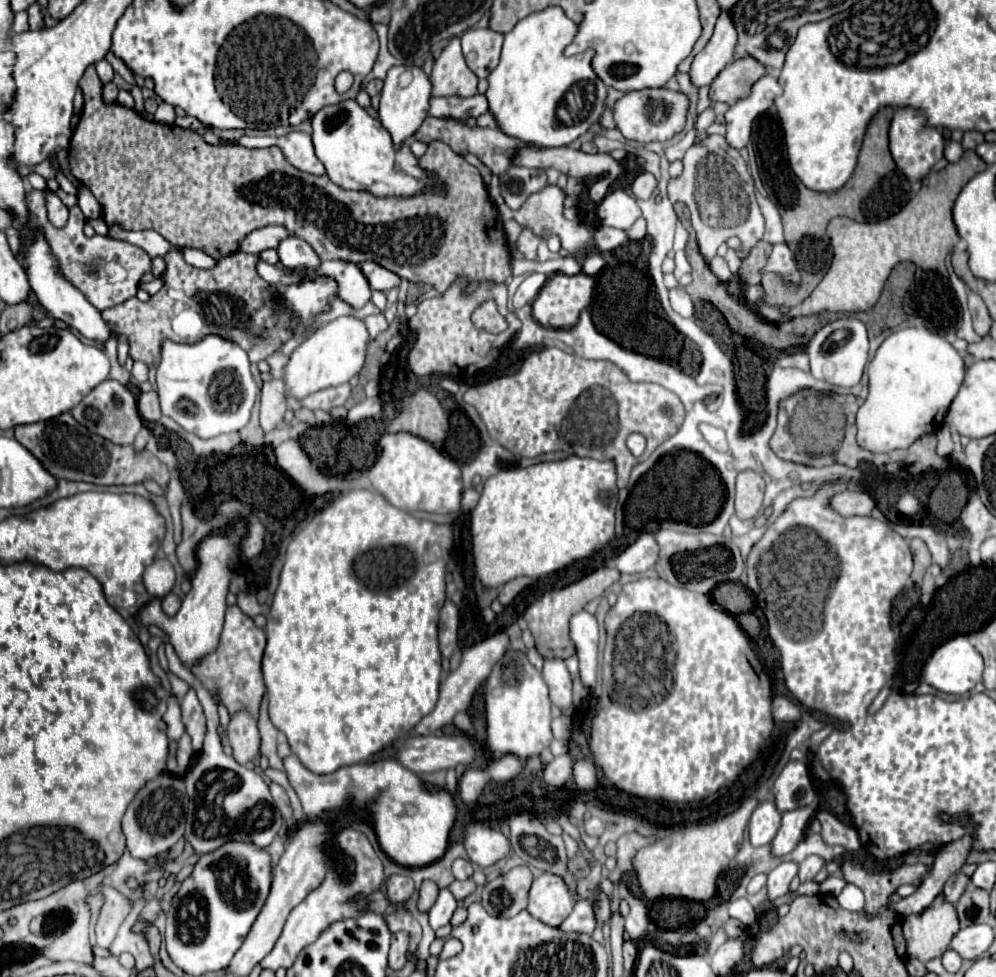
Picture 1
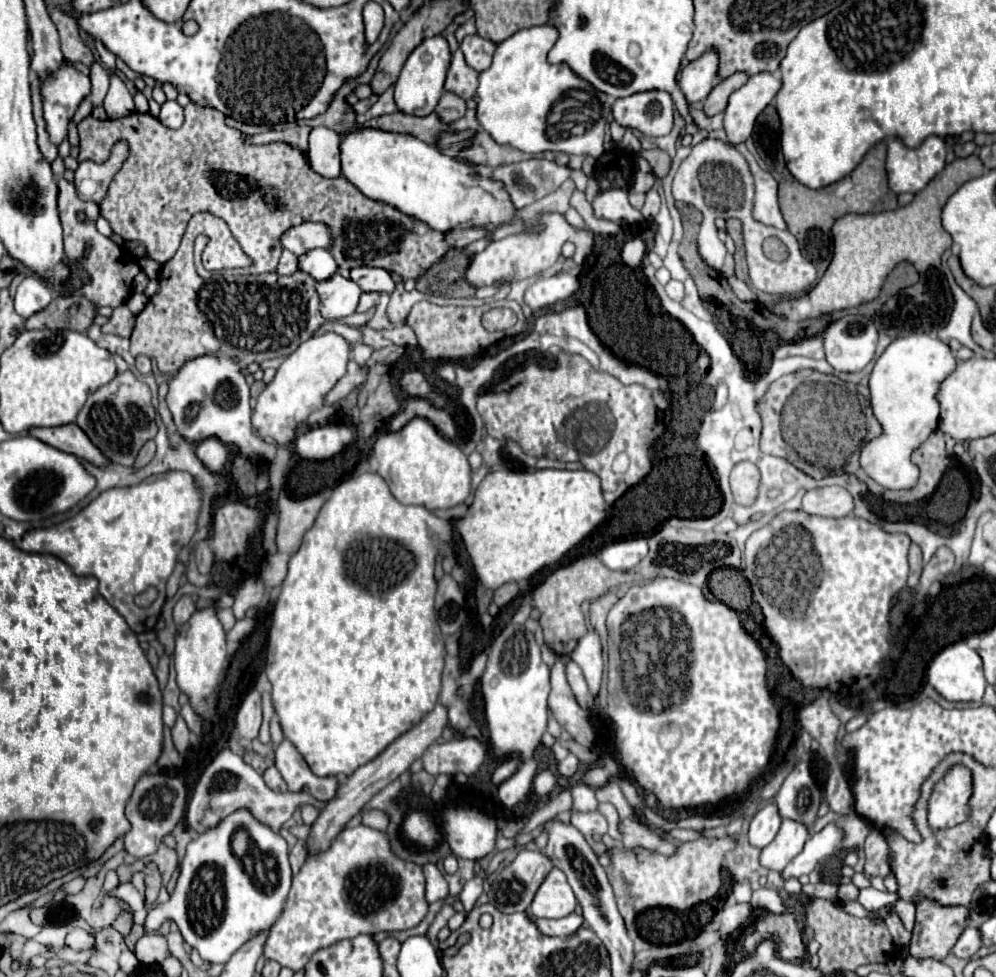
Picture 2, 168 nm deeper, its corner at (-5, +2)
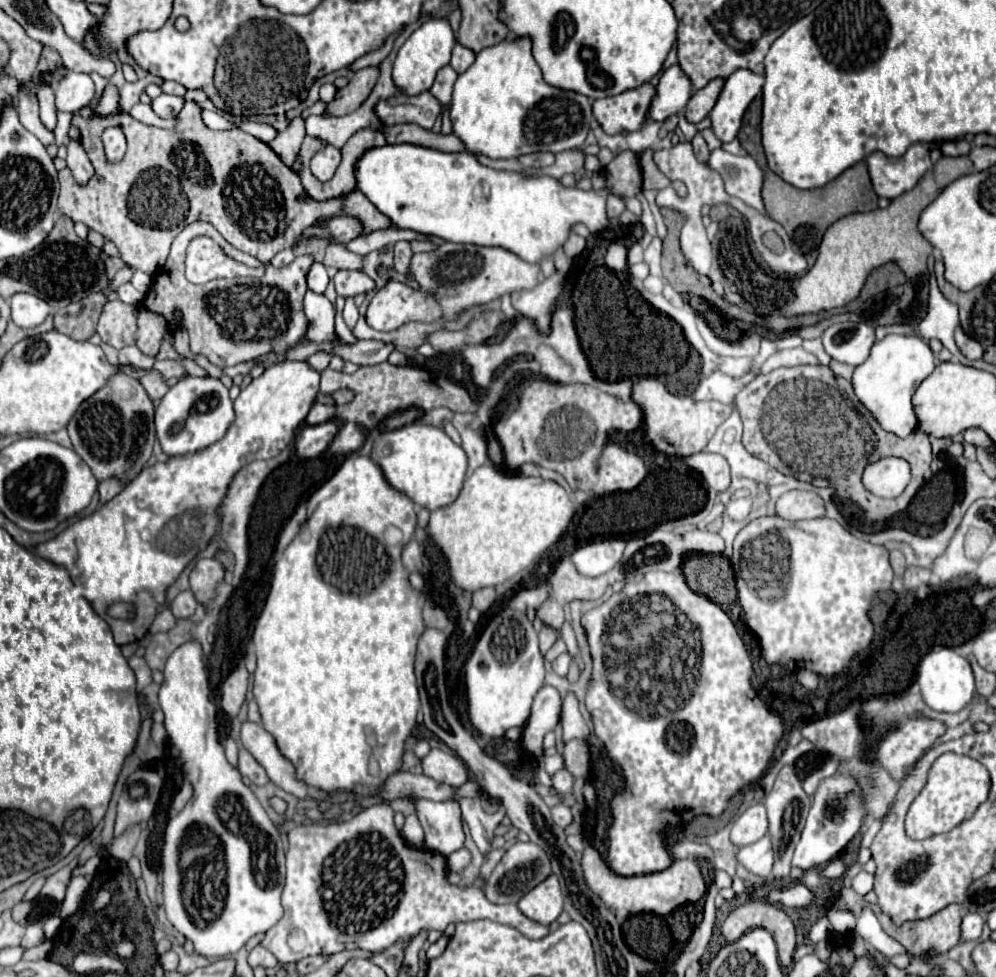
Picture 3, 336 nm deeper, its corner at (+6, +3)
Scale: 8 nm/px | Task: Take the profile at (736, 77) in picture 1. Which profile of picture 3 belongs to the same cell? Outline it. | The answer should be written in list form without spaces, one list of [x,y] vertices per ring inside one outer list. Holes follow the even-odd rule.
[[[713,79],[713,81],[707,83],[703,89],[695,91],[693,97],[689,99],[687,107],[685,107],[685,117],[687,117],[687,121],[691,121],[691,123],[703,121],[703,119],[711,113],[711,109],[715,107],[717,97],[719,97],[719,93],[723,91],[723,85],[725,85],[725,79]]]

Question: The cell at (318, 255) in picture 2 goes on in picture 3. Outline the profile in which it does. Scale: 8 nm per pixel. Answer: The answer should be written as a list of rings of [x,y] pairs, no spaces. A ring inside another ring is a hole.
[[[313,263],[309,273],[307,273],[307,287],[315,293],[325,293],[327,289],[327,283],[329,283],[329,275],[327,275],[327,269],[323,263]]]

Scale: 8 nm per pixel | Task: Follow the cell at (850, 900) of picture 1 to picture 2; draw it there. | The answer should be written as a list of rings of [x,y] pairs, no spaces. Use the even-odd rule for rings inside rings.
[[[862,888],[860,890],[860,896],[858,896],[858,902],[868,910],[868,912],[878,912],[884,908],[886,902],[894,902],[898,900],[896,894],[890,894],[890,892],[880,892],[880,890],[874,890],[874,888]]]

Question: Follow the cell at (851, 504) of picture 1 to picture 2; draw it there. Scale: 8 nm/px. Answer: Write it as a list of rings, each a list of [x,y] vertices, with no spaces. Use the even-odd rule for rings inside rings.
[[[826,486],[808,490],[802,498],[802,510],[814,516],[828,516],[828,518],[842,518],[848,516],[854,508],[854,500],[846,488],[840,486]]]

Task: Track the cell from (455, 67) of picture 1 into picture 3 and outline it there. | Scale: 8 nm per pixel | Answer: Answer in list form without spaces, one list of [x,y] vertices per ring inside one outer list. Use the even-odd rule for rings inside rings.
[[[445,65],[445,67],[439,69],[439,73],[435,77],[435,83],[433,83],[433,87],[429,91],[441,101],[441,105],[449,105],[451,103],[453,85],[455,85],[457,77],[459,77],[459,73],[451,65]]]

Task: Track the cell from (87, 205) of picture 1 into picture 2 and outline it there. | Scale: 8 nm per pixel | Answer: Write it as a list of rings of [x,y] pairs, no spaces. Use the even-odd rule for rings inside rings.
[[[118,140],[112,148],[112,154],[106,162],[96,164],[92,160],[84,160],[78,164],[76,168],[76,190],[78,196],[82,200],[92,200],[92,202],[100,202],[106,196],[108,184],[112,182],[112,178],[116,176],[116,172],[120,170],[122,162],[128,158],[128,142],[126,140]]]

